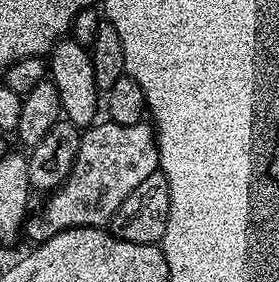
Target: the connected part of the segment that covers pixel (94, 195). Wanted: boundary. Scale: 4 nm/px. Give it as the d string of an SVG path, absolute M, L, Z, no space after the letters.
M108 120L98 121L88 127L81 135L79 156L75 156L75 164L69 173L69 179L58 190L52 191L42 208L41 214L28 219L27 234L29 230L30 243L40 244L46 242L64 230L96 226L98 228L109 224L115 217L117 209L127 200L127 196L139 187L147 176L159 170L159 152L157 151L157 131L148 121L142 120L139 124L115 124Z

